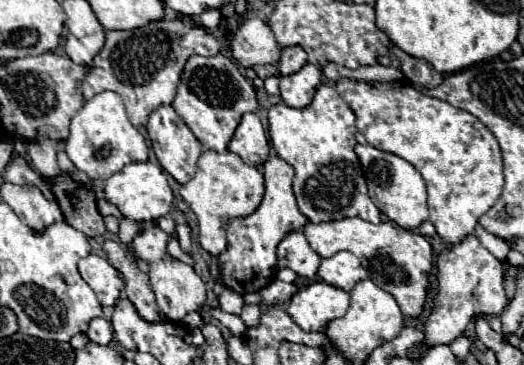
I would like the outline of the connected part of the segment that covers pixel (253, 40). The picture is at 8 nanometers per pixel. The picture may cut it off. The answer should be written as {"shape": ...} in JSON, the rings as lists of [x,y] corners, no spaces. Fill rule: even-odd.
{"shape":[[[248,17],[238,23],[232,37],[232,55],[244,67],[268,65],[280,61],[280,47],[272,29],[258,17]]]}

